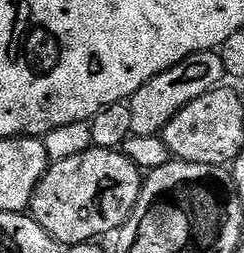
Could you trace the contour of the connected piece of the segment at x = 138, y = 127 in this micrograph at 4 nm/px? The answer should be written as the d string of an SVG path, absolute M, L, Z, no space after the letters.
M216 50L197 51L193 55L188 55L183 61L179 61L179 65L151 77L151 81L147 81L147 85L143 85L143 89L139 89L127 100L131 109L133 134L143 137L160 135L161 130L167 125L167 121L171 121L171 117L175 117L175 113L179 113L179 109L191 105L191 101L222 86L225 78L223 61Z

